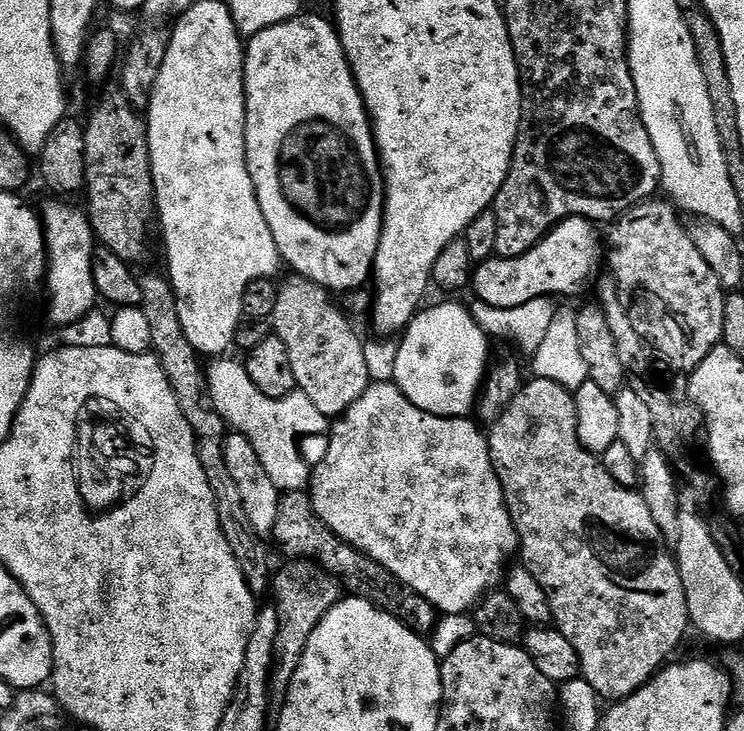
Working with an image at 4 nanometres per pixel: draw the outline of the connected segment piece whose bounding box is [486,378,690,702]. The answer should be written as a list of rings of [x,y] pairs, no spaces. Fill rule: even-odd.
[[[529,379],[528,384],[516,393],[509,402],[507,408],[491,421],[486,435],[490,446],[490,458],[498,478],[502,482],[502,490],[506,498],[506,506],[510,510],[510,518],[516,527],[516,533],[520,539],[518,556],[523,567],[534,574],[538,586],[546,590],[546,598],[550,598],[550,610],[552,611],[552,624],[560,631],[574,651],[578,654],[580,663],[580,676],[590,686],[594,686],[597,696],[604,702],[619,702],[627,696],[634,695],[638,689],[647,684],[657,672],[665,667],[666,662],[673,659],[676,647],[684,640],[684,635],[690,632],[690,621],[688,618],[688,603],[686,602],[686,590],[682,586],[682,574],[676,565],[676,557],[673,549],[664,541],[662,530],[658,530],[654,518],[650,515],[650,506],[646,506],[644,497],[635,488],[618,486],[610,474],[606,474],[606,466],[601,457],[595,456],[593,452],[587,452],[578,442],[578,414],[576,413],[575,395],[566,387],[558,386],[558,382],[549,380]]]

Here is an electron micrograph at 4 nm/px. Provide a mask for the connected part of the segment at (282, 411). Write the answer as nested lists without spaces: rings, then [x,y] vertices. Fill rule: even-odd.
[[[213,359],[206,368],[210,394],[218,414],[229,429],[242,433],[250,446],[258,450],[258,458],[262,458],[266,474],[274,478],[281,493],[305,491],[310,484],[310,464],[304,461],[300,453],[300,440],[307,436],[323,437],[330,428],[329,417],[323,416],[315,408],[314,402],[310,402],[310,398],[306,398],[306,394],[299,390],[286,398],[266,398],[266,394],[262,394],[262,390],[250,382],[250,374],[243,363],[239,359],[228,359]]]

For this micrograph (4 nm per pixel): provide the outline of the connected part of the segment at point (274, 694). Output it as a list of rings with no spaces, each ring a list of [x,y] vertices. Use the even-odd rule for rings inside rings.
[[[292,558],[287,561],[281,572],[275,573],[271,591],[276,592],[274,607],[278,614],[278,638],[274,642],[274,662],[272,663],[272,681],[268,684],[270,708],[273,713],[280,713],[288,700],[290,682],[294,682],[294,673],[298,671],[298,662],[306,654],[306,642],[310,634],[326,618],[330,609],[342,598],[342,586],[326,570],[322,570],[315,560]]]

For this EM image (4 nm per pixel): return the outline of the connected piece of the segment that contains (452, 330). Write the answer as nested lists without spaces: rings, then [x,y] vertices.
[[[436,304],[433,308],[425,307],[416,313],[412,321],[408,323],[408,327],[404,329],[398,340],[397,357],[394,358],[393,381],[402,390],[402,394],[406,394],[406,398],[410,398],[410,402],[414,402],[414,406],[418,406],[418,410],[426,410],[426,414],[434,414],[435,416],[462,416],[467,417],[468,412],[476,404],[476,395],[480,392],[480,387],[484,384],[484,375],[488,372],[488,343],[490,337],[479,328],[478,322],[469,312],[469,309],[463,304]]]

